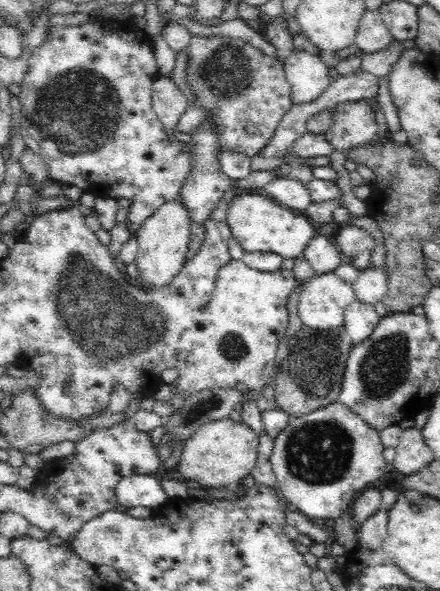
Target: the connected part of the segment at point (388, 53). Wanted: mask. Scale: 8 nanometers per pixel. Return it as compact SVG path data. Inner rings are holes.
M392 40L388 46L376 52L360 53L361 70L368 71L378 78L386 78L392 70L393 64L409 49L415 48L414 40Z

